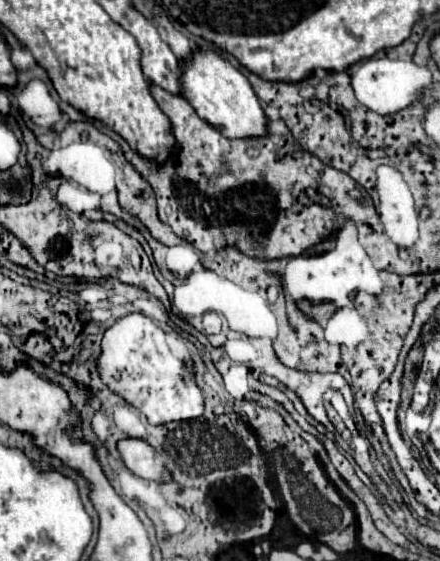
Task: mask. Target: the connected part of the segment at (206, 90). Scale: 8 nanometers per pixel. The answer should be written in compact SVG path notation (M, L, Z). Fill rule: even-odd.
M205 50L195 54L191 62L181 64L181 68L183 96L209 126L217 130L225 128L225 132L221 132L225 138L259 138L261 130L267 130L267 116L253 86L229 60L213 50Z

